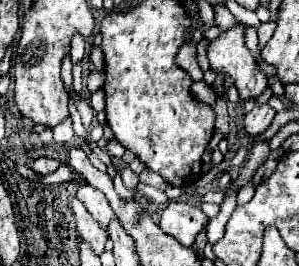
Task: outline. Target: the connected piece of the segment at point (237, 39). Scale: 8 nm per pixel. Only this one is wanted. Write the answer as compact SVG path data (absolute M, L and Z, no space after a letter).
M238 22L234 28L228 28L216 40L212 40L206 54L210 68L216 73L221 71L224 75L228 74L234 80L240 98L248 100L258 98L266 90L268 78L258 70L250 50L246 48L244 32L246 26Z

